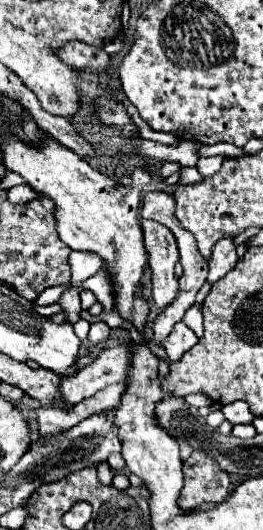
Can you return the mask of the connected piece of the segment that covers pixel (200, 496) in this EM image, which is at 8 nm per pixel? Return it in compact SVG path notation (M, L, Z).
M194 449L194 453L182 461L182 473L184 487L178 497L182 511L192 511L202 503L220 503L230 495L228 473L222 471L204 449Z

